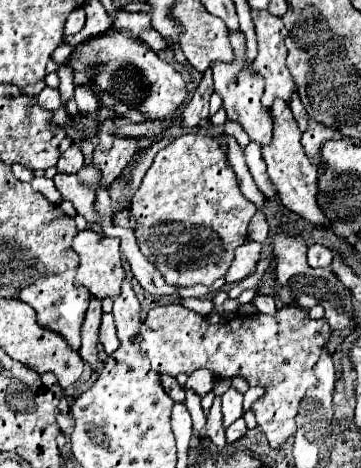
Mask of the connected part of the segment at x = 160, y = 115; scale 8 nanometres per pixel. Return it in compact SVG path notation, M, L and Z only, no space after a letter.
M109 28L107 32L75 46L67 64L73 68L73 84L87 86L93 96L97 96L99 92L113 94L115 86L125 86L139 72L139 76L145 78L147 86L147 98L143 100L143 104L139 104L139 112L145 120L163 120L171 116L187 96L183 76L131 32L117 32L115 28Z

